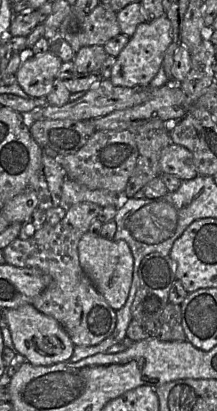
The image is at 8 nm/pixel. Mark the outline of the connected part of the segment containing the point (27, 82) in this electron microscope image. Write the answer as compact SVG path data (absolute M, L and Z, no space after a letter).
M25 50L25 60L17 71L17 83L31 98L47 97L63 62L51 52L33 54Z

